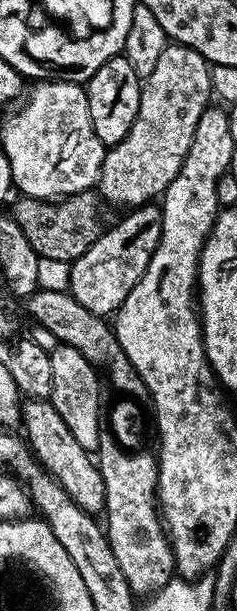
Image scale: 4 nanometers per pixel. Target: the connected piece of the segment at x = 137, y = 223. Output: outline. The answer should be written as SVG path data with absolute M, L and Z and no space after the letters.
M157 203L140 204L127 212L130 213L111 228L109 225L102 236L96 238L96 242L92 242L92 246L88 246L88 250L84 250L84 254L70 265L70 295L84 306L84 310L103 318L117 313L132 286L136 286L144 270L148 270L148 262L160 242L162 209Z

